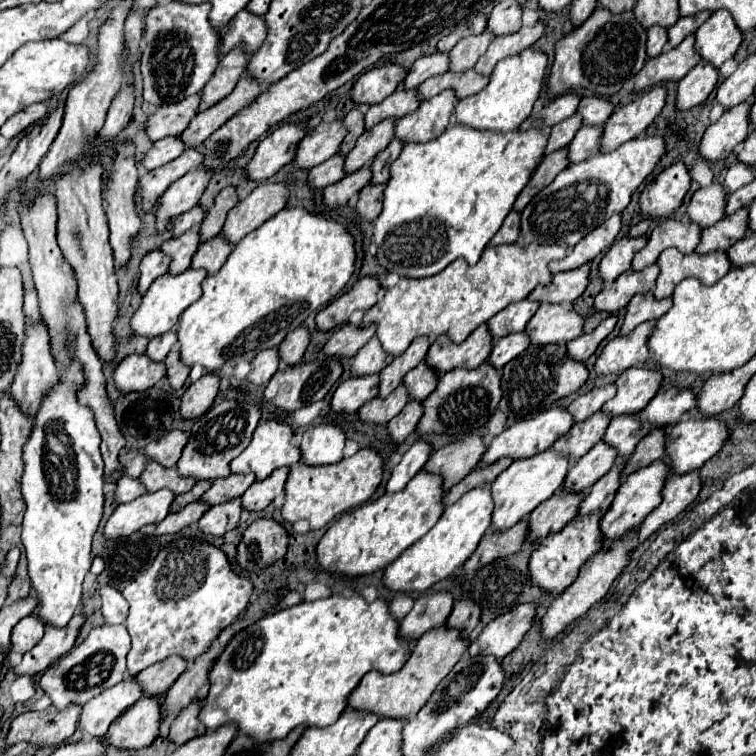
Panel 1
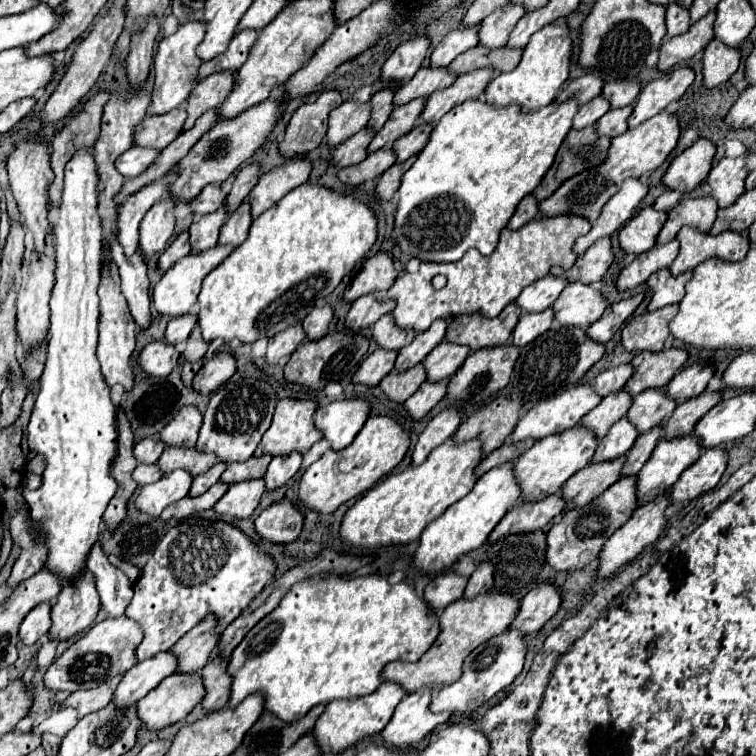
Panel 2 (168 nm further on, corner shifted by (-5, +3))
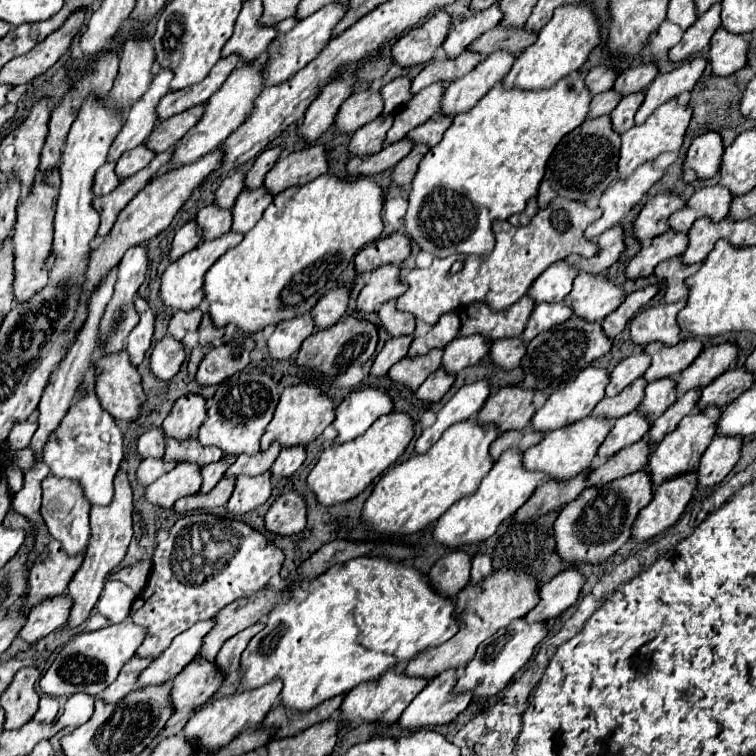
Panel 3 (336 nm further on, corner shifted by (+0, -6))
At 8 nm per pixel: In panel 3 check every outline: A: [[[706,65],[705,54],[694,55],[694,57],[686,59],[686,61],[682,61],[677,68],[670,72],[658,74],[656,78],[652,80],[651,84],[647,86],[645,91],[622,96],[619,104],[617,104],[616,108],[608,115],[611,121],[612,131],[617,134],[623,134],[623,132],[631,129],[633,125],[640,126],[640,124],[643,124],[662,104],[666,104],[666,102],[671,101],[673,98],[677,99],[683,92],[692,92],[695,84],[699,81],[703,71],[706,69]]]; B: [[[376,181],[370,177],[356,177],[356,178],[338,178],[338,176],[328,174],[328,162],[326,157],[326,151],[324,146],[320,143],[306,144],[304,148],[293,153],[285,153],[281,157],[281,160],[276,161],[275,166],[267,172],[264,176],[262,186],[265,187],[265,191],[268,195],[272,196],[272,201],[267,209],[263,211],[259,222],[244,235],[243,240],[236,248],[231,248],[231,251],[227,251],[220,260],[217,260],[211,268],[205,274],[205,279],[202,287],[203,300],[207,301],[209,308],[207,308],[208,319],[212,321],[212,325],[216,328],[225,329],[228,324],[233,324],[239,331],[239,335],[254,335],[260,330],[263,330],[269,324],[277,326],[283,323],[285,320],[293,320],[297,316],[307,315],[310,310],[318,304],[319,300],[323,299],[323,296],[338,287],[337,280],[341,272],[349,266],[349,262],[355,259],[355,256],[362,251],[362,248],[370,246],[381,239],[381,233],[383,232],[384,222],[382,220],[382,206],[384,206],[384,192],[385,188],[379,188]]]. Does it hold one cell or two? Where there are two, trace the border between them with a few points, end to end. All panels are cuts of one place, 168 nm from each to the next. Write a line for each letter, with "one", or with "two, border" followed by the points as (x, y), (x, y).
A: two, border (644, 91), (642, 102), (634, 113), (633, 121), (635, 124)
B: two, border (327, 173), (318, 175), (306, 183), (291, 185), (272, 197)

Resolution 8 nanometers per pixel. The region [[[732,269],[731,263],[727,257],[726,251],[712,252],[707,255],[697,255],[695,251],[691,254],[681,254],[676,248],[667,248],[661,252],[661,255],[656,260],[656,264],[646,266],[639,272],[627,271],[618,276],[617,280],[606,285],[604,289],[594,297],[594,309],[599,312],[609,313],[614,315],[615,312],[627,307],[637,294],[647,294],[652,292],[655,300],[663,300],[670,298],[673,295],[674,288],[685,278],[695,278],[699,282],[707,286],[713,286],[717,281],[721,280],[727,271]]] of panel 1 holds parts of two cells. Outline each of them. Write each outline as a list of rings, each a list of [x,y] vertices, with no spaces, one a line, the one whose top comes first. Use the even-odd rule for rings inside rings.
[[[667,248],[661,252],[656,265],[660,272],[652,290],[655,300],[670,298],[674,288],[685,278],[695,278],[704,285],[713,286],[732,269],[726,251],[707,255],[697,255],[693,251],[685,255],[676,248]]]
[[[656,264],[646,266],[639,272],[627,271],[618,276],[617,280],[606,285],[594,297],[594,309],[599,312],[614,315],[615,312],[627,307],[637,294],[652,292],[659,277],[659,267]]]

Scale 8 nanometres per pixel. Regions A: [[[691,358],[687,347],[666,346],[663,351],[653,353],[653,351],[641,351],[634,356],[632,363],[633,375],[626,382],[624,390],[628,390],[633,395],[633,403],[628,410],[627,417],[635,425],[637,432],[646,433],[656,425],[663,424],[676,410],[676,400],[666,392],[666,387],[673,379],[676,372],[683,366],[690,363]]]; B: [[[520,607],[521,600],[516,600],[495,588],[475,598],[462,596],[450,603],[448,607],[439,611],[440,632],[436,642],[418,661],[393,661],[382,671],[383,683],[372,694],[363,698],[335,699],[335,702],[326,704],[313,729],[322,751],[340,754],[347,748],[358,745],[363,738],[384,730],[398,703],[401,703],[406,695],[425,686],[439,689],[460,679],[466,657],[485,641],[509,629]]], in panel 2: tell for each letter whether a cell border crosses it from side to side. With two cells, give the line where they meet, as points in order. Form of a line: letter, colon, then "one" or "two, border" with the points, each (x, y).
A: two, border (665, 388), (651, 387), (633, 396)
B: two, border (383, 681), (393, 680), (409, 693)

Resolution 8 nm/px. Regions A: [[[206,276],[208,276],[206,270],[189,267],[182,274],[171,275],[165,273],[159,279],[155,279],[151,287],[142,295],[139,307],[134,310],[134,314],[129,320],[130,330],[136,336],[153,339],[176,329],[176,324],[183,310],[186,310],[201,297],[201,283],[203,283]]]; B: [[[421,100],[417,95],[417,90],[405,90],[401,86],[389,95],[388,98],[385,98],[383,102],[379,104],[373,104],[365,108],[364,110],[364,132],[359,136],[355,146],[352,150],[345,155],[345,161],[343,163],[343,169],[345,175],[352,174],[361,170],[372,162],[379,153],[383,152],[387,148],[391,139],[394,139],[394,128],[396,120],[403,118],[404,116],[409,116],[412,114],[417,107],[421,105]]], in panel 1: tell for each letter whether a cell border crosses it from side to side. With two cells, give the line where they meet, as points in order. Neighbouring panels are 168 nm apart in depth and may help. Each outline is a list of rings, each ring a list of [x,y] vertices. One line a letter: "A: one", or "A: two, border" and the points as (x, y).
A: one
B: two, border (395, 121), (392, 118), (387, 118), (364, 131)

